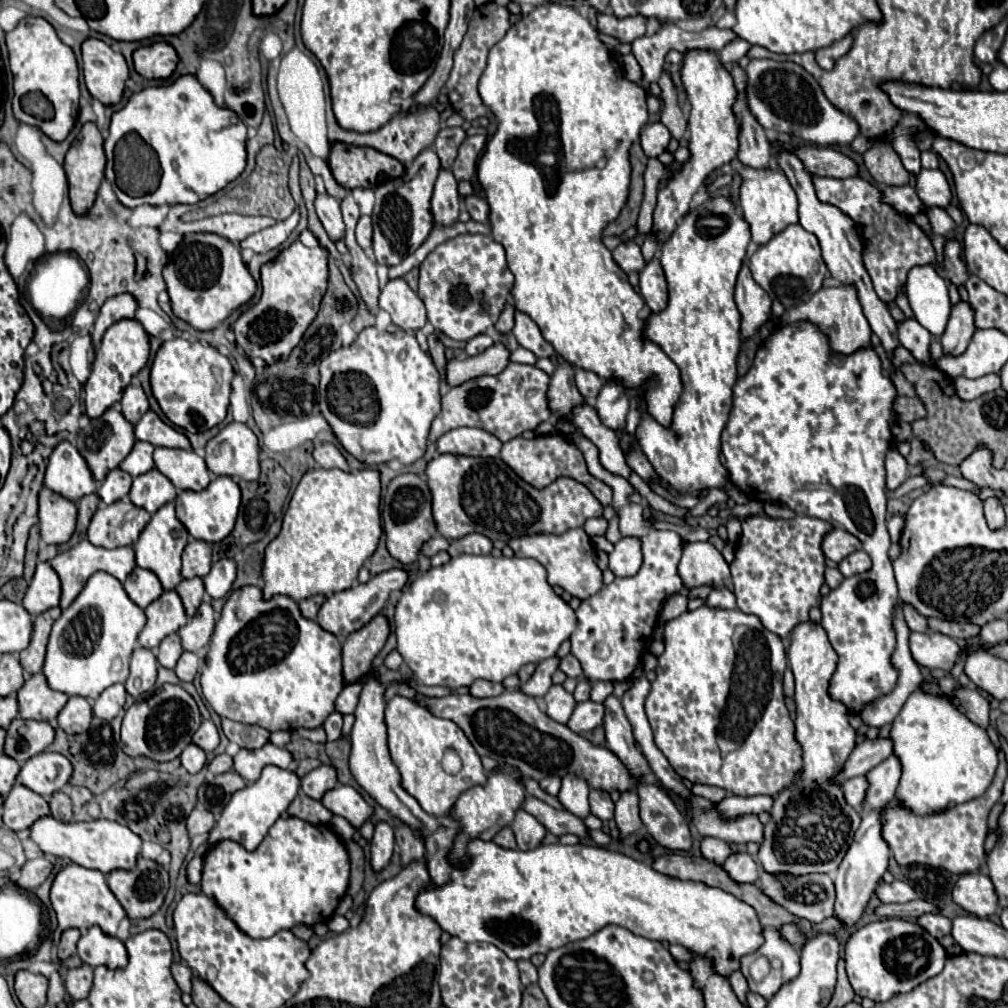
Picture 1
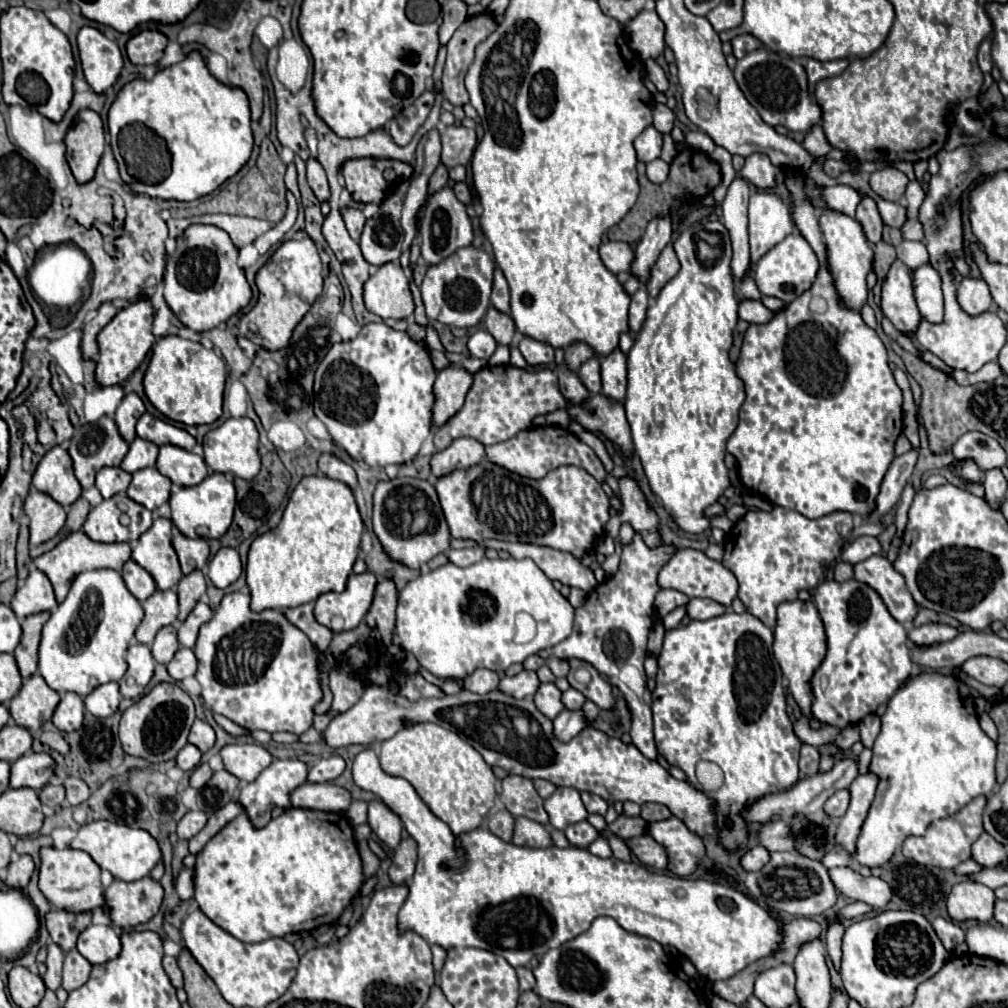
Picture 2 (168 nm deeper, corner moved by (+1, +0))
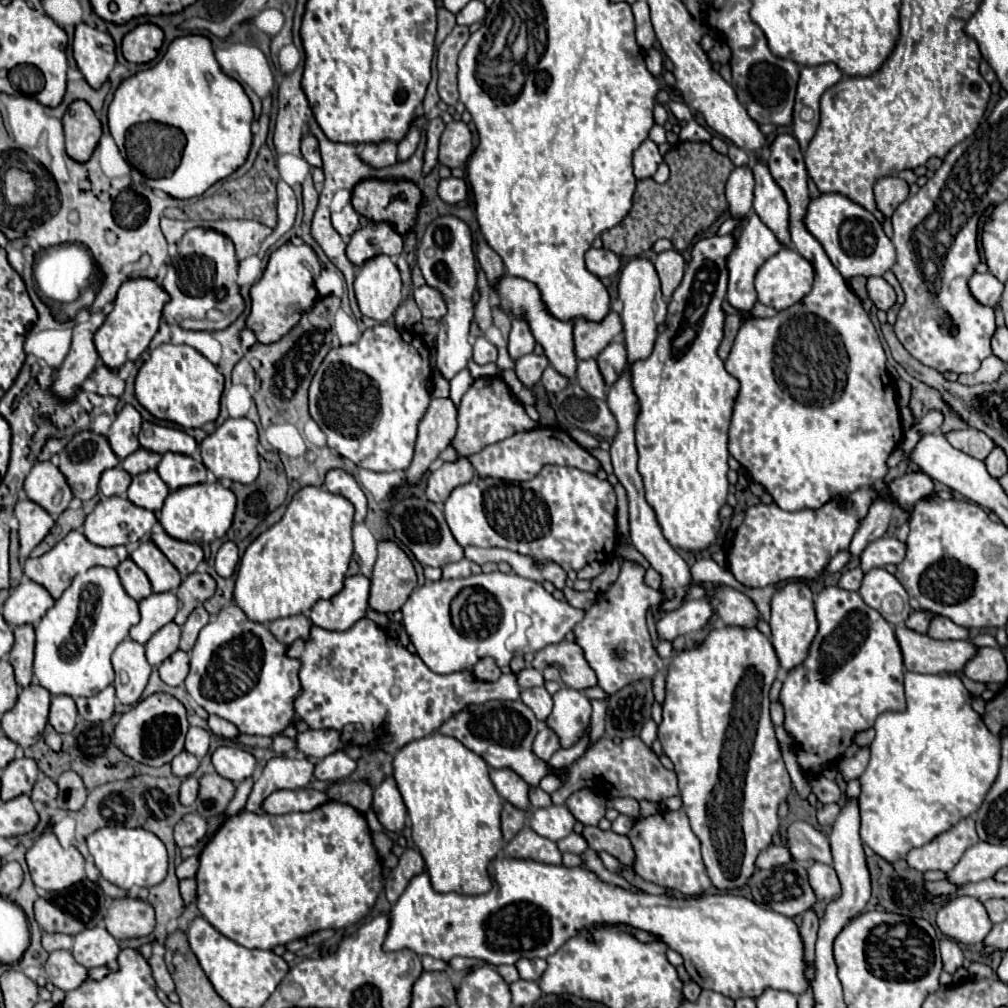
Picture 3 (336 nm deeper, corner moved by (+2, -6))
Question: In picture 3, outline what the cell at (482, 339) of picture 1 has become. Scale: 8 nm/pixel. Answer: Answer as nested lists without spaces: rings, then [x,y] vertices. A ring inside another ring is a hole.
[[[477,337],[473,345],[473,361],[477,365],[487,365],[497,361],[497,347],[489,343],[485,337]]]

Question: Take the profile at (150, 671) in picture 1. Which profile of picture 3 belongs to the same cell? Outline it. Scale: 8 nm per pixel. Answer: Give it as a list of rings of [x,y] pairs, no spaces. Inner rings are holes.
[[[127,637],[113,651],[111,663],[115,669],[113,687],[117,691],[117,699],[123,705],[137,703],[151,675],[151,665],[145,659],[145,647]]]

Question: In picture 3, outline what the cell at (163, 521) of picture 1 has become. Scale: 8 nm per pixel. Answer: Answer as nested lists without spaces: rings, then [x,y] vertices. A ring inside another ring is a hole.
[[[149,537],[143,539],[141,545],[131,553],[131,559],[149,577],[153,585],[153,593],[175,591],[181,585],[179,571],[173,567],[173,563],[159,551],[159,547]]]

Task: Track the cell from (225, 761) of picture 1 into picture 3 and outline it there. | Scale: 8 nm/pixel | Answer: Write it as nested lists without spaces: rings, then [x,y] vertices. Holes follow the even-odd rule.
[[[187,777],[183,783],[181,783],[181,791],[179,791],[179,801],[183,805],[191,805],[195,803],[199,795],[199,781],[195,777]]]

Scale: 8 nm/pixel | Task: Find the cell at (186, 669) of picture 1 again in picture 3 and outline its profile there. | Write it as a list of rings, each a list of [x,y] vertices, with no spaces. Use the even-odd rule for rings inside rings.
[[[175,651],[175,655],[171,655],[171,659],[167,659],[167,663],[159,665],[161,679],[171,687],[181,685],[185,681],[187,673],[189,673],[189,655],[185,651]]]

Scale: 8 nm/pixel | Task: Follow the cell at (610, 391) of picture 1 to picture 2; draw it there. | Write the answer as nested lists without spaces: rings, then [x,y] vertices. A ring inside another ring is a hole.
[[[614,349],[610,355],[600,359],[602,369],[602,393],[610,399],[622,401],[626,395],[626,355],[620,349]]]

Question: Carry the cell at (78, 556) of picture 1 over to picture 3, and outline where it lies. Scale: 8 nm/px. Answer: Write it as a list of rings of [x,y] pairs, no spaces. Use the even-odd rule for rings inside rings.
[[[71,531],[71,535],[63,537],[51,551],[47,551],[47,555],[41,555],[37,559],[27,559],[25,565],[23,565],[23,573],[31,581],[43,585],[51,593],[53,599],[59,599],[61,593],[71,585],[75,575],[85,573],[85,571],[89,571],[91,567],[97,567],[97,565],[115,569],[127,557],[129,557],[129,553],[127,553],[125,547],[109,547],[109,549],[107,547],[99,547],[99,545],[89,543],[87,537],[81,531]]]

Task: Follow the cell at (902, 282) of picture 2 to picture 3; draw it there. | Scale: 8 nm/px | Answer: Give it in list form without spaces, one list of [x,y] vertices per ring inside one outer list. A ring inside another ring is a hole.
[[[869,277],[867,291],[869,291],[869,297],[875,303],[875,307],[881,311],[889,311],[897,303],[895,289],[883,277]]]

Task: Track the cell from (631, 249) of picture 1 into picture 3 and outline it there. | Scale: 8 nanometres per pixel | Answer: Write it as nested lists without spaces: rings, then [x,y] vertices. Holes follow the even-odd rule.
[[[593,247],[585,255],[585,265],[593,275],[597,275],[601,279],[613,277],[621,269],[619,255],[615,255],[613,251],[607,251],[607,249],[593,249]]]

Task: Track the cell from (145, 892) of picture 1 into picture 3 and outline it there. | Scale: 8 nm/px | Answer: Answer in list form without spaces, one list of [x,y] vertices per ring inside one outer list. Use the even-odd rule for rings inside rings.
[[[135,897],[113,899],[105,915],[107,931],[117,939],[131,939],[149,935],[155,927],[155,911],[149,901]]]

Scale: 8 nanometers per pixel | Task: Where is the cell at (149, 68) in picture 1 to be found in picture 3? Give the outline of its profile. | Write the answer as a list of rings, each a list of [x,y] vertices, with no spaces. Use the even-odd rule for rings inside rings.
[[[137,25],[123,39],[123,57],[129,63],[149,63],[159,55],[163,31],[157,25]]]

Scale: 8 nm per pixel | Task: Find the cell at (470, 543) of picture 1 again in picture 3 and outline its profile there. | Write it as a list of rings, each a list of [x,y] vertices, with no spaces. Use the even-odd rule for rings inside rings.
[[[461,559],[457,563],[449,563],[443,567],[443,579],[453,579],[453,577],[467,577],[473,573],[479,573],[481,567],[469,559]]]

